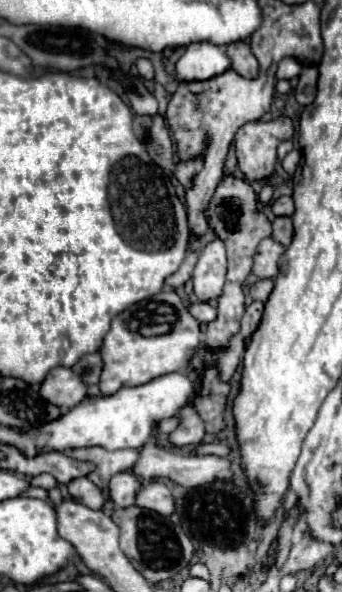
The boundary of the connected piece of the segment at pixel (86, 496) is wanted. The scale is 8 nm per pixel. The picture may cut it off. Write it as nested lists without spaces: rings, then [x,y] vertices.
[[[73,478],[67,484],[67,492],[71,494],[71,498],[75,498],[81,504],[85,504],[87,508],[99,510],[103,506],[101,490],[93,482],[89,482],[87,478]]]

